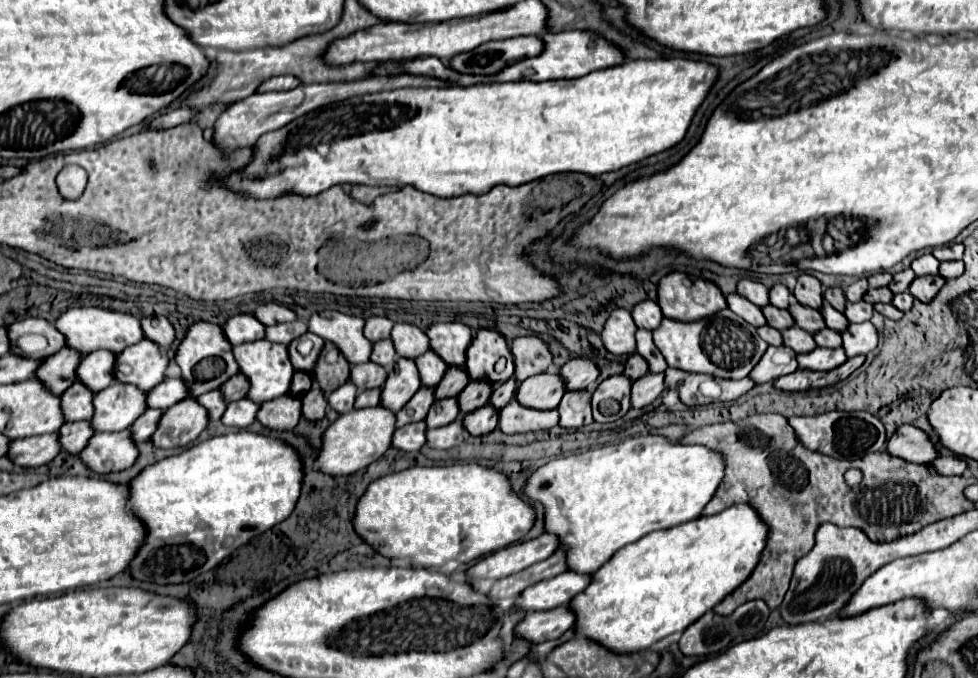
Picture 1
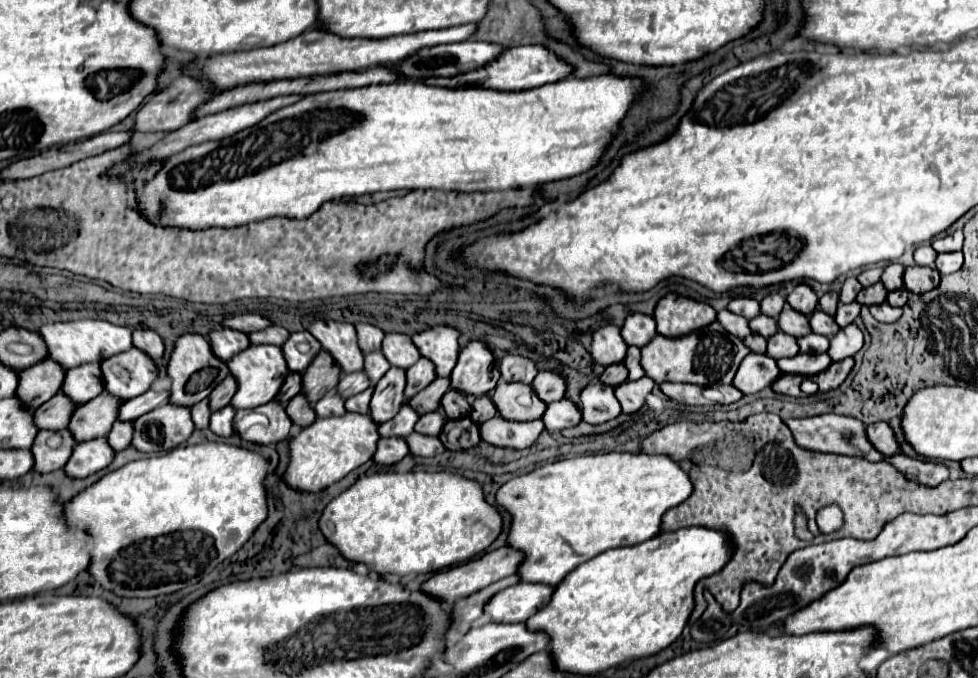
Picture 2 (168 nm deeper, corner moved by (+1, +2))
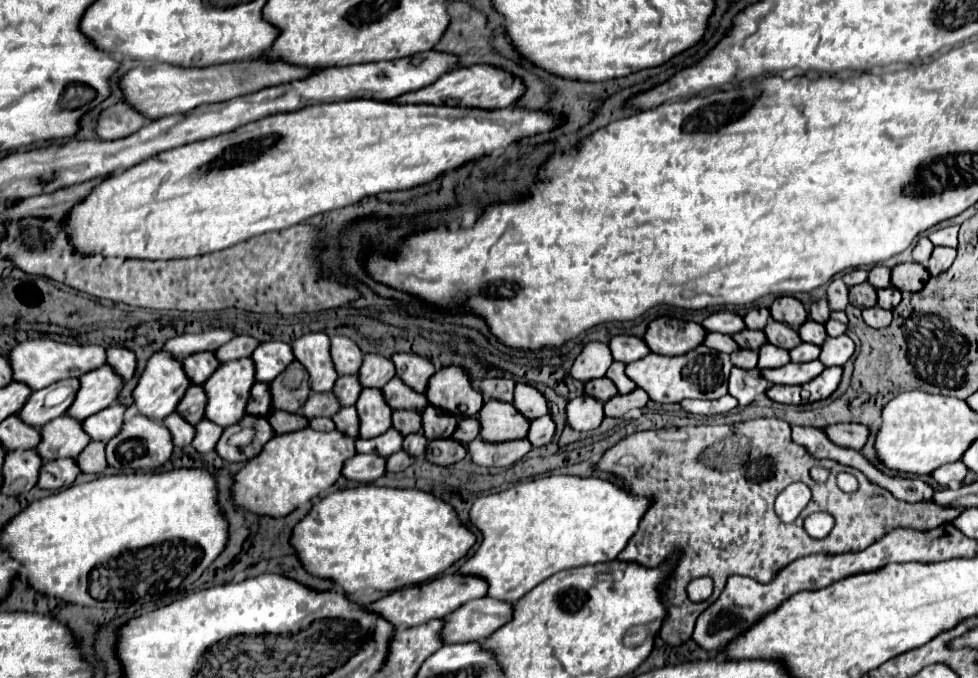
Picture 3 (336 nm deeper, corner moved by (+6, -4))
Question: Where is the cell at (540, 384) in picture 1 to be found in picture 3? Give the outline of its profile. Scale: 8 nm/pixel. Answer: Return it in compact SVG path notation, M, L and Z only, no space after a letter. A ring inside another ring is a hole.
M488 400L484 402L480 414L480 436L482 440L488 442L504 442L504 440L518 440L518 438L526 438L528 434L528 426L530 422L516 412L516 408L512 404L506 402L498 402L498 400Z

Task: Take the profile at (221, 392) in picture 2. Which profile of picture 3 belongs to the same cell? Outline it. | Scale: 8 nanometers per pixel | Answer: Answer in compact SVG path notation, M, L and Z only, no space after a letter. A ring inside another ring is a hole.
M192 386L188 388L186 396L180 400L176 412L182 414L184 420L194 426L204 418L204 404L206 404L206 394L202 386Z

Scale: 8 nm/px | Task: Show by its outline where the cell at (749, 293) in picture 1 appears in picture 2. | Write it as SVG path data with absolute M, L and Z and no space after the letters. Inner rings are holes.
M735 296L735 298L731 298L731 302L729 302L727 308L731 312L735 312L735 314L741 314L741 316L749 318L749 320L755 318L761 312L759 302L755 298L747 298L747 296Z

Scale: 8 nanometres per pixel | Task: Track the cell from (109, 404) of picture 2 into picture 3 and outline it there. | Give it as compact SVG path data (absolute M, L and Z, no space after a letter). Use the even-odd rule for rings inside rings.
M60 416L40 430L40 442L36 446L36 452L40 452L42 460L76 458L88 442L90 438L82 430L82 422L70 416Z

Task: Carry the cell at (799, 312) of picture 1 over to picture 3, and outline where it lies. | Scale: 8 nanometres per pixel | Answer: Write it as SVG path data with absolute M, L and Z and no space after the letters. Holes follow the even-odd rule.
M768 320L766 328L764 328L764 334L768 334L768 342L778 346L778 348L784 348L784 350L792 350L800 344L800 336L798 332L788 326L788 324L782 324L782 322L776 322L776 320Z

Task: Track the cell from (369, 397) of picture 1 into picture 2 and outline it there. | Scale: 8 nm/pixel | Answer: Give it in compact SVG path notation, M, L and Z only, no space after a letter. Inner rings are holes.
M373 388L353 396L353 398L347 398L345 402L345 408L351 410L351 412L361 412L361 414L369 414L369 402L371 402L371 396L373 396Z

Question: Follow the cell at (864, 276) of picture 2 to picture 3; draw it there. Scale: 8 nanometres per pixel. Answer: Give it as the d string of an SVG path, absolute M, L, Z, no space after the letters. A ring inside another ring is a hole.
M864 268L850 270L850 272L846 272L846 274L842 276L842 280L846 282L846 286L856 286L856 284L862 284L862 282L866 282L866 278L868 278L868 272L866 272Z

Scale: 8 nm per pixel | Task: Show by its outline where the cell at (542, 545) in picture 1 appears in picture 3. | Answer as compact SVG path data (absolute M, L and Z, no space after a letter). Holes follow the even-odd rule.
M448 574L448 576L434 578L434 580L422 582L422 584L416 584L416 586L408 586L408 588L394 590L392 594L388 594L388 596L376 600L374 604L366 606L366 610L368 610L368 612L376 612L378 616L384 616L396 630L398 630L400 626L404 626L404 628L414 628L414 626L426 624L428 620L444 618L444 616L448 616L452 610L464 606L466 602L470 602L470 600L474 600L474 598L486 596L486 590L488 590L488 584L486 584L482 578L476 578L476 576L460 576L460 574Z

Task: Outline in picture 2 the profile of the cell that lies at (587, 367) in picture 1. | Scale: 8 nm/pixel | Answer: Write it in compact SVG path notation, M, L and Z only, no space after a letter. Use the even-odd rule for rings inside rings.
M541 372L537 374L537 378L533 380L531 384L535 388L535 392L539 394L539 398L547 404L555 402L555 400L561 400L567 392L567 378L565 374L559 374L559 372Z

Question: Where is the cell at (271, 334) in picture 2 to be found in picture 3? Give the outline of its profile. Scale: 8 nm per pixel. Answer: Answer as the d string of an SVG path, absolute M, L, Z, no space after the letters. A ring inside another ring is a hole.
M234 336L228 344L224 344L220 350L216 350L214 356L220 360L220 364L224 364L230 360L248 358L256 346L258 346L258 340L252 336Z

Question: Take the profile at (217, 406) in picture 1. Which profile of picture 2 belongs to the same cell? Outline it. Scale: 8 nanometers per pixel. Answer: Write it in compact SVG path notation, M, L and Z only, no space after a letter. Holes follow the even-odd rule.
M205 398L205 400L197 402L195 406L191 406L191 416L193 416L195 428L207 428L209 426L209 416L211 416L209 398Z

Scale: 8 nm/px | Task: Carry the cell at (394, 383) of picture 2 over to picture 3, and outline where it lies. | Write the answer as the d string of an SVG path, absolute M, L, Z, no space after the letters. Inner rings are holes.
M376 388L362 390L362 396L356 402L356 410L360 418L362 438L376 438L392 426L392 410L384 402L382 392Z

